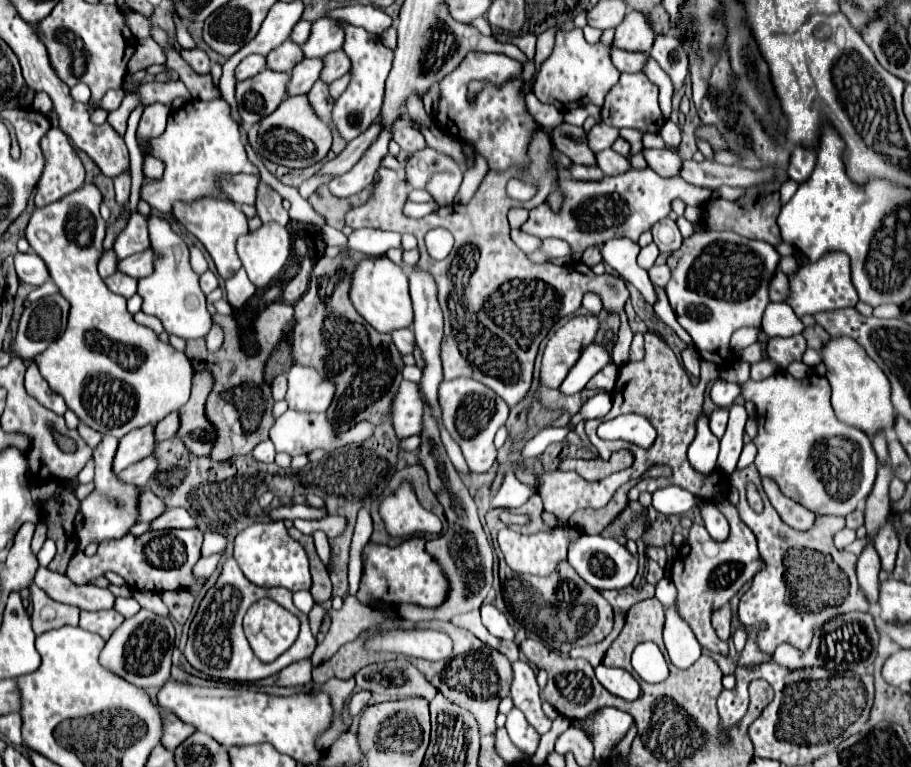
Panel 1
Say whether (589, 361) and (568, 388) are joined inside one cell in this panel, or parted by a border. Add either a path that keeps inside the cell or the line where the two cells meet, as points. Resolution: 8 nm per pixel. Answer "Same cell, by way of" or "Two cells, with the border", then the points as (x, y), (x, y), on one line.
Same cell, by way of (580, 375)

